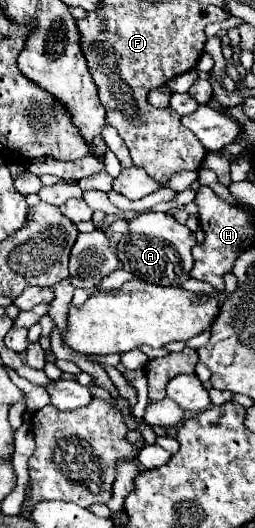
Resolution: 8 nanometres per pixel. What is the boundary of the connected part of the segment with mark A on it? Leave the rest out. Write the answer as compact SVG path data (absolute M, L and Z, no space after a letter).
M142 212L136 218L128 220L128 232L120 238L116 246L116 254L120 256L122 268L132 272L134 278L160 284L160 286L182 286L188 280L188 272L192 270L192 246L196 244L194 234L188 226L176 222L172 216L164 212Z

